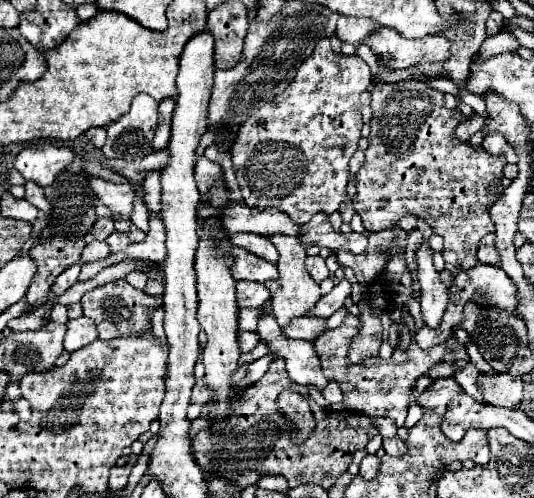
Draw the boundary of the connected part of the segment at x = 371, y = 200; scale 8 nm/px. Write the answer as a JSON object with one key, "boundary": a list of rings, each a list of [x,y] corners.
{"boundary":[[[401,80],[401,82],[379,82],[373,88],[373,120],[369,134],[369,148],[365,150],[365,162],[357,172],[357,194],[353,198],[355,212],[363,218],[363,224],[371,232],[379,232],[397,222],[405,214],[421,216],[427,224],[443,236],[445,248],[445,270],[459,274],[477,264],[477,246],[481,238],[493,232],[493,222],[489,218],[489,206],[493,204],[487,198],[487,186],[503,178],[505,158],[489,156],[483,150],[473,150],[467,142],[453,138],[455,126],[465,120],[465,116],[455,108],[447,110],[443,94],[429,88],[419,80]]]}

